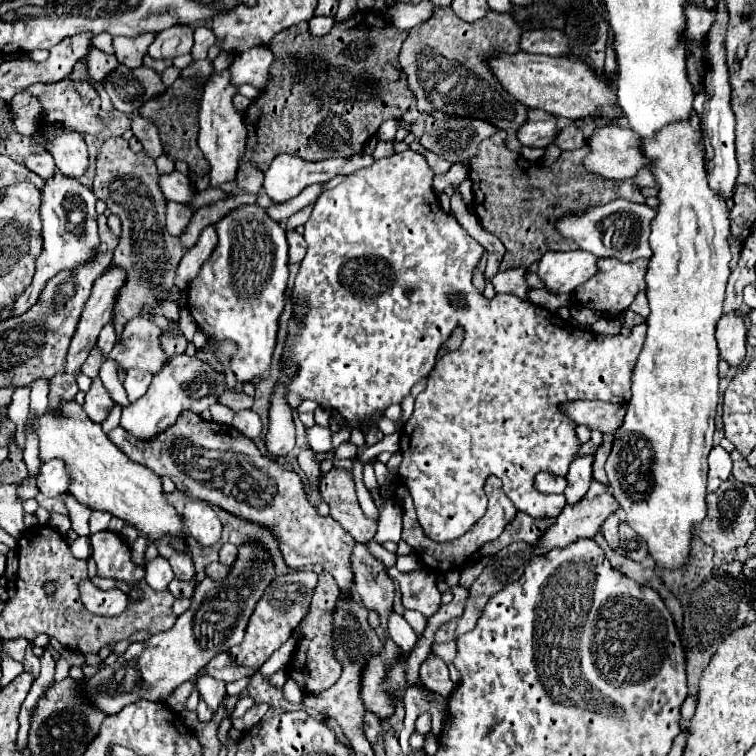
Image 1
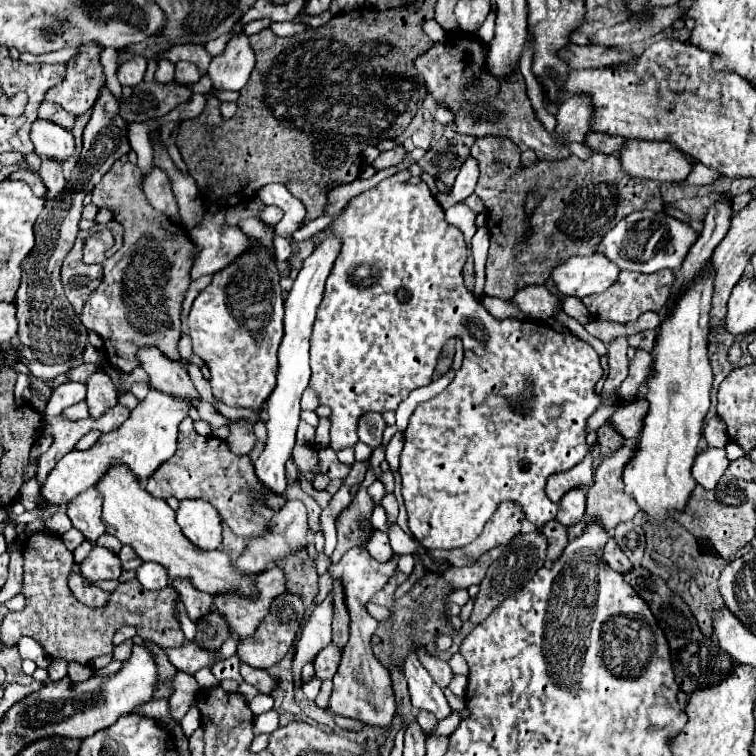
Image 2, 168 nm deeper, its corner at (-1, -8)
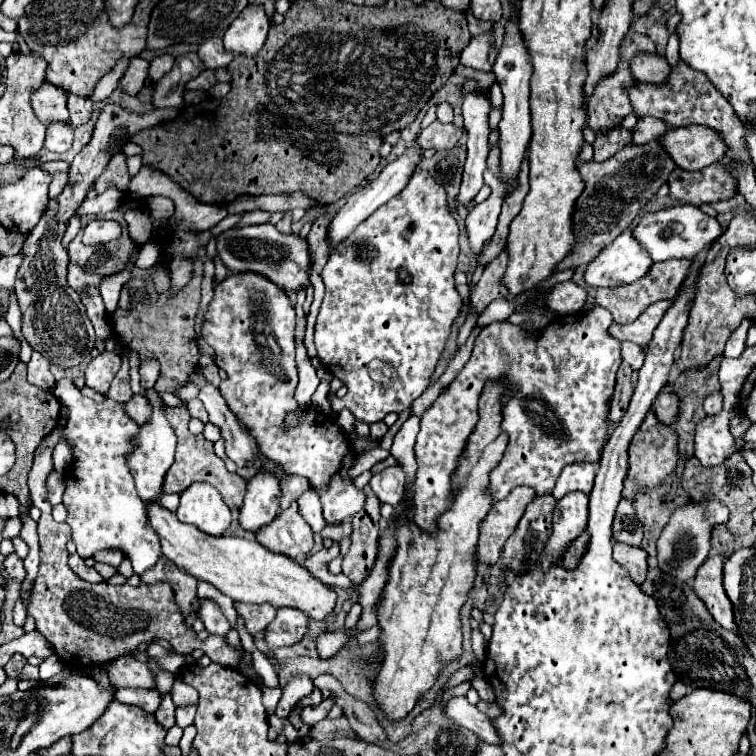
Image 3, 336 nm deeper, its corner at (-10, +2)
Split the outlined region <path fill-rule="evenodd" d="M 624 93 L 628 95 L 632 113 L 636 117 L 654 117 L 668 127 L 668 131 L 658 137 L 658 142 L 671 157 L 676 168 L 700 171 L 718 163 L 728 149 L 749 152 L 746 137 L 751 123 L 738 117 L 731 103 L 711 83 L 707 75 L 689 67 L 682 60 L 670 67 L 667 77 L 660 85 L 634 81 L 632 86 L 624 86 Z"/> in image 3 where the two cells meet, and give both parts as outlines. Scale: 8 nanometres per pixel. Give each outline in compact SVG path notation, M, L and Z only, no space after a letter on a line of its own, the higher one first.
M682 60L670 67L668 75L660 85L650 82L634 81L632 86L624 86L624 93L631 102L632 113L638 118L654 117L668 128L687 125L704 125L711 128L723 139L731 151L747 151L746 137L751 123L742 121L726 97L717 90L707 75L696 71Z
M704 125L668 128L658 142L676 168L684 171L700 171L718 163L728 151L718 133Z

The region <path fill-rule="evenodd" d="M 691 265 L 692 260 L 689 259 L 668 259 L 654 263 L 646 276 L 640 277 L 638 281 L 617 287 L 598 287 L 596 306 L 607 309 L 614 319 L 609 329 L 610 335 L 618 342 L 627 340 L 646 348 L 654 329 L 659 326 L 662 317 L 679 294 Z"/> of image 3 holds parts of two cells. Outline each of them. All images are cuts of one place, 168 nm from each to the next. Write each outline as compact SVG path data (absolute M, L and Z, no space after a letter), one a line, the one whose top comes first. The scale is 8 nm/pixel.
M668 259L657 262L650 267L646 276L640 277L638 281L628 283L628 285L618 285L617 287L598 287L595 295L595 303L598 307L603 307L611 312L611 316L620 325L632 323L640 317L641 313L657 301L674 300L681 285L690 270L692 260L689 259Z
M673 300L657 301L653 305L649 305L640 317L632 323L620 325L620 323L613 320L609 333L618 342L627 340L646 348L649 341L651 341L654 329L659 326L659 322L665 316L671 304L673 304Z

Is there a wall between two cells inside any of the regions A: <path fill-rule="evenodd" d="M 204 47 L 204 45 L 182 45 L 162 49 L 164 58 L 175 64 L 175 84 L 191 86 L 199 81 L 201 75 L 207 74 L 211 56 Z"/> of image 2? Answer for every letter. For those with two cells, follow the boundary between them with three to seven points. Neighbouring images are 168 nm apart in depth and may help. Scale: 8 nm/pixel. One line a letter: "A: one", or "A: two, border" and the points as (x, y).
A: two, border (175, 64), (179, 60), (189, 61), (201, 74)

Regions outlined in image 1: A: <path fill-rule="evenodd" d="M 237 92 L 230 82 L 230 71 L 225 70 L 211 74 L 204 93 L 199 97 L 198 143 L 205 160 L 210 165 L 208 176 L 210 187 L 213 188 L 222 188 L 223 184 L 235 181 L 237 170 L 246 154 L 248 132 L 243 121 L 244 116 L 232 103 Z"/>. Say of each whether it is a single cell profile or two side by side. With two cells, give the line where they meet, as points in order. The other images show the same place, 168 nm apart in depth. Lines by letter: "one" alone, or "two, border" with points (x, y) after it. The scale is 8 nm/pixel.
A: one

